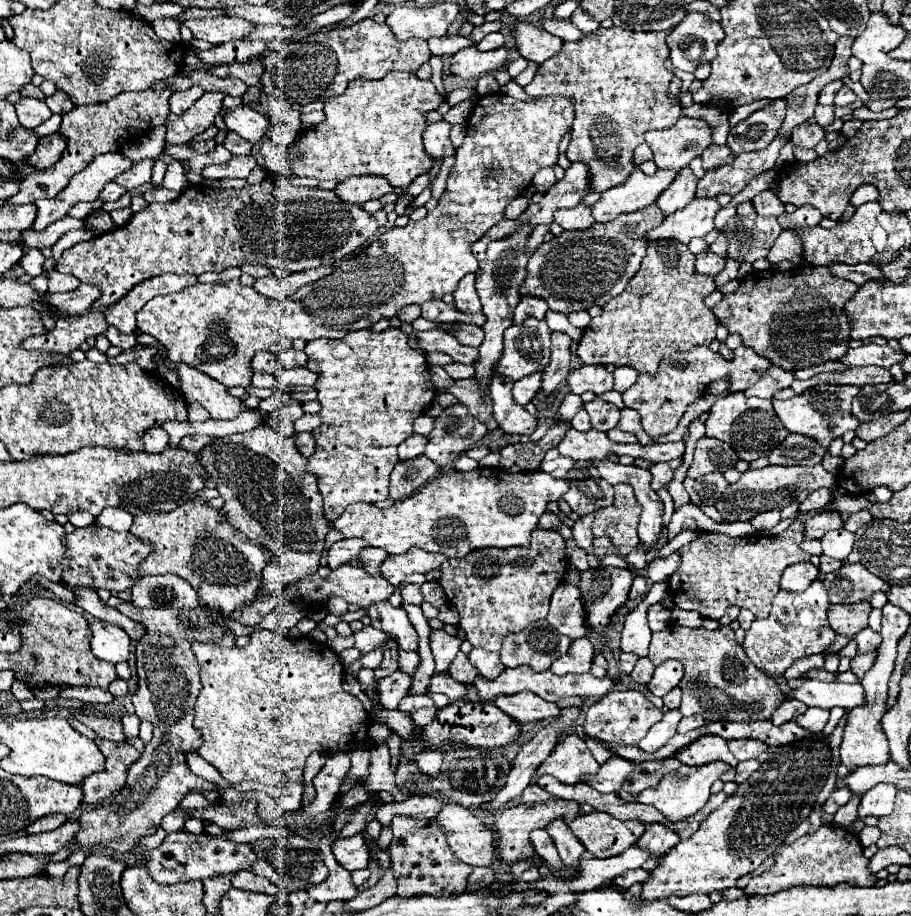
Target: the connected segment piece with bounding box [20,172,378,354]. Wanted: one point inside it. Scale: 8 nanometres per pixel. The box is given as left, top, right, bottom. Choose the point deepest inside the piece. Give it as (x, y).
(272, 223)

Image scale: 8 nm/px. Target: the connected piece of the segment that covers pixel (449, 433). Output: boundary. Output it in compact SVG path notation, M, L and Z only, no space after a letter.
M464 404L450 406L436 418L424 456L428 456L438 468L450 468L454 460L472 448L484 434L486 426L478 422Z

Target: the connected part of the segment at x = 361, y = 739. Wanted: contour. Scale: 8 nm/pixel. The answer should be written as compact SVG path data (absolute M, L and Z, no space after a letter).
M256 630L250 636L250 642L242 648L224 648L224 646L218 646L214 642L192 642L192 652L194 652L196 662L200 666L200 680L202 680L202 690L200 690L200 696L198 696L196 706L194 706L194 726L196 726L196 730L200 730L200 736L202 736L202 746L198 748L198 754L206 762L210 762L222 774L222 778L226 782L238 784L238 782L248 780L248 782L258 782L262 786L274 786L274 782L276 784L304 782L304 762L312 752L336 754L338 750L348 752L348 750L356 750L356 748L360 748L360 750L366 748L366 742L370 740L370 736L368 736L370 716L368 716L368 712L364 710L362 702L356 696L342 690L344 666L338 660L338 654L328 644L320 644L320 642L314 642L314 640L308 640L308 638L292 640L292 638L274 634L270 630Z

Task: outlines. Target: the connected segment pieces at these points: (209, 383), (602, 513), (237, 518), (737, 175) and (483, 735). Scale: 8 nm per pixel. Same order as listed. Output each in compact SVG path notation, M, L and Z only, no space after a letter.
M166 358L166 366L172 366L180 374L180 382L184 384L184 398L194 400L202 404L208 412L210 418L214 420L232 420L236 414L242 414L244 410L256 410L244 406L240 398L234 398L228 394L228 388L214 378L208 378L208 374L194 370L186 364L174 364Z
M616 484L614 490L616 490L614 504L594 512L596 520L592 526L592 534L608 536L612 548L622 548L622 546L634 548L640 542L636 528L642 506L636 502L630 484Z
M260 422L256 430L216 438L200 450L198 458L206 474L214 480L216 490L224 498L222 514L228 524L234 530L242 532L248 540L266 546L274 554L262 574L262 592L280 594L290 582L306 578L320 568L320 558L326 546L324 542L330 532L330 526L322 512L322 498L318 494L316 476L302 470L302 454L296 450L292 436L280 436L274 432L270 422Z
M776 136L774 142L764 150L740 154L734 158L732 164L706 172L706 176L698 180L696 198L714 198L718 194L736 196L748 184L750 178L758 176L764 170L774 168L776 156L784 144L786 144L786 138Z
M456 700L456 702L448 704L446 708L438 710L432 724L424 726L422 736L426 742L434 742L434 746L442 748L442 750L446 744L466 744L466 746L488 748L488 746L506 746L506 744L518 740L520 728L496 704L490 704L490 702L474 704L474 702L466 702L466 700Z

